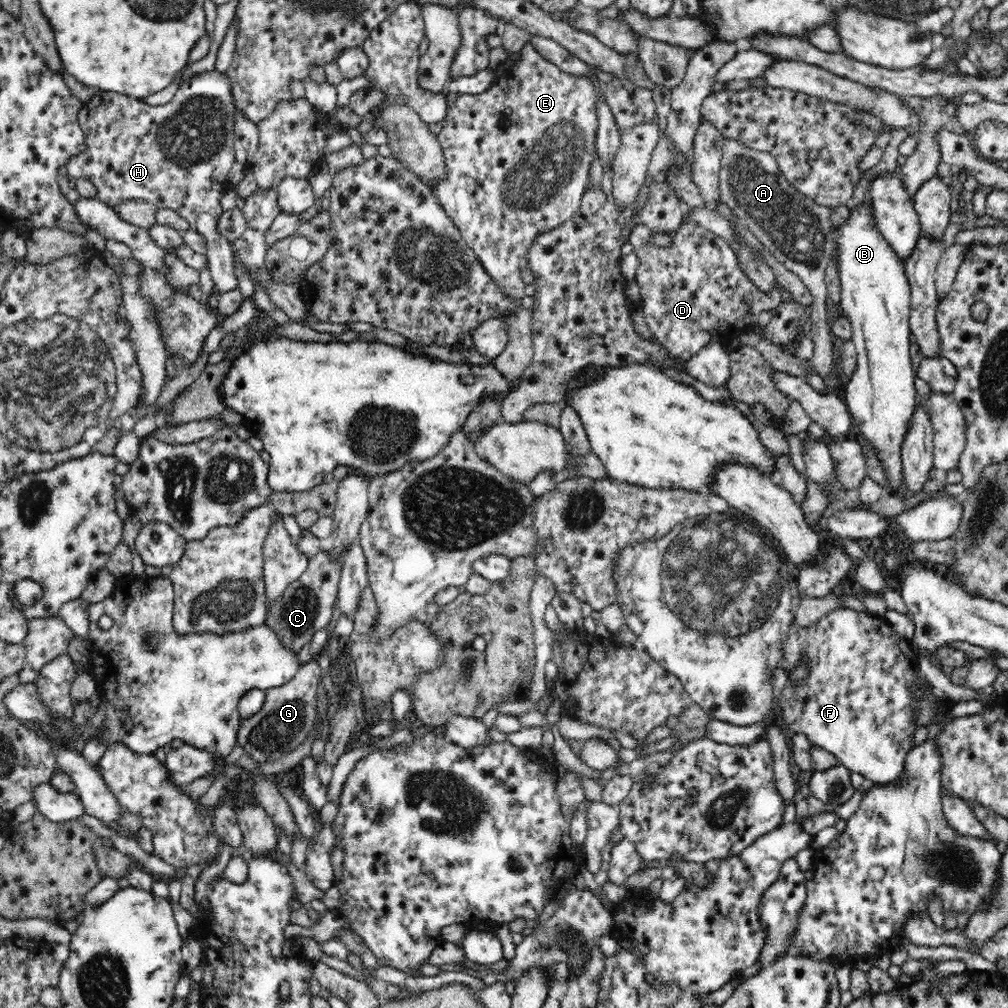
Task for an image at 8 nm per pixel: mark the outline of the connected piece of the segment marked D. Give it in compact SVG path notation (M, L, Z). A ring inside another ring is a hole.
M688 215L683 216L682 224L676 230L666 233L666 236L672 236L672 246L653 246L650 238L658 233L642 223L638 223L631 230L628 241L634 247L633 253L639 258L639 266L633 279L640 287L641 300L638 306L643 309L645 322L655 340L676 360L690 360L710 342L718 342L723 346L731 344L740 334L756 326L760 312L773 310L780 304L781 287L777 281L768 294L760 292L740 267L738 257L728 241L706 230L702 225L692 223Z

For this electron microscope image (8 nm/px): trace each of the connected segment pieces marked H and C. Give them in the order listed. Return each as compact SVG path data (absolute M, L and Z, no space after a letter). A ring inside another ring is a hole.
M216 68L213 71L206 71L199 75L194 75L191 79L181 82L172 101L164 104L164 106L149 106L143 100L133 98L132 96L128 97L124 94L96 89L92 99L86 102L86 104L83 104L83 108L80 110L80 114L78 114L80 128L84 131L84 136L86 137L86 150L82 150L80 154L72 156L64 170L70 179L86 178L86 180L90 180L96 187L96 197L106 204L106 206L113 207L120 204L120 202L124 202L124 200L138 198L146 202L151 202L157 209L167 208L175 210L188 221L190 229L199 232L206 239L207 268L210 269L211 278L213 279L216 290L219 293L223 293L234 290L234 288L238 289L238 281L236 281L236 276L234 275L234 251L232 243L224 235L220 234L217 229L218 217L223 213L219 200L222 197L222 192L224 192L224 182L228 182L230 168L234 166L235 162L234 121L236 121L237 112L230 79L228 75L218 72Z
M320 551L309 558L307 569L292 582L280 599L269 604L265 625L270 627L282 644L298 653L304 645L308 645L314 632L324 628L332 618L334 604L338 598L338 584L343 564L342 557L330 559L328 551Z

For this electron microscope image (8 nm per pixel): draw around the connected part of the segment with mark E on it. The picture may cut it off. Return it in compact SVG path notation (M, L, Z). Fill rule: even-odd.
M529 43L520 50L518 60L507 58L503 62L504 64L495 71L496 75L492 86L475 95L460 95L459 98L456 98L454 106L449 108L446 119L441 122L442 130L435 135L442 147L443 156L445 156L446 174L445 179L438 182L438 186L431 186L431 191L437 198L439 205L442 206L450 220L455 224L455 227L461 232L466 247L475 253L481 265L498 283L502 291L519 301L524 296L524 287L527 285L522 279L522 272L528 268L528 254L532 242L539 234L554 230L554 228L568 222L570 218L578 213L583 194L588 189L588 176L590 176L588 172L590 172L590 166L592 166L592 160L594 160L595 140L599 127L599 121L597 120L598 102L596 99L598 98L598 89L594 87L594 83L588 77L562 72L553 62L538 54Z

